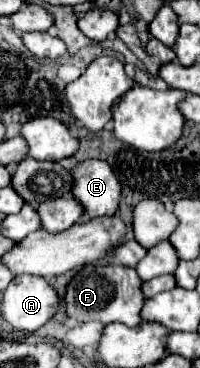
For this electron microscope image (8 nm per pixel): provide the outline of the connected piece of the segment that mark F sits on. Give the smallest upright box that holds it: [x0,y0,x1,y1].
[65,264,145,326]

